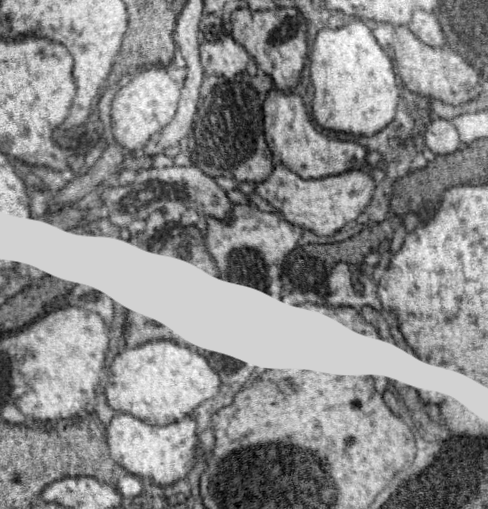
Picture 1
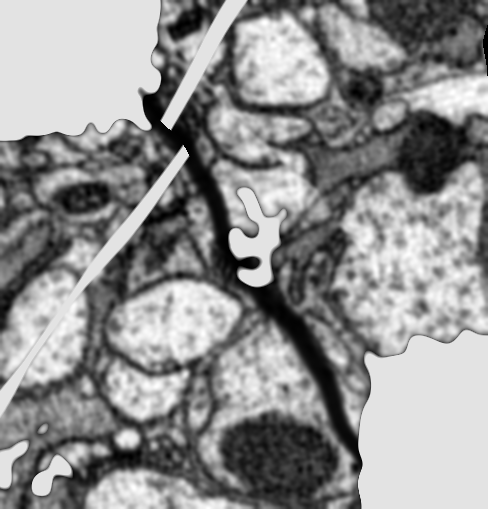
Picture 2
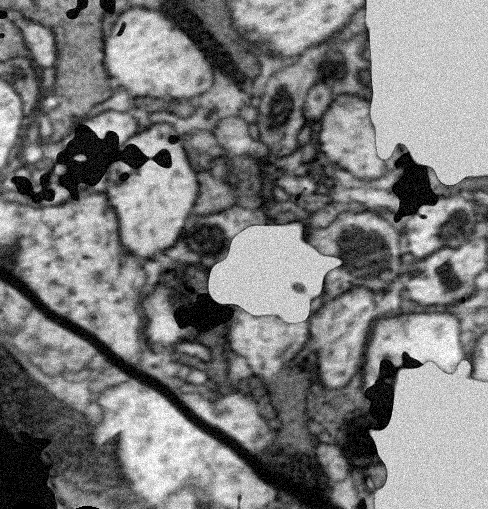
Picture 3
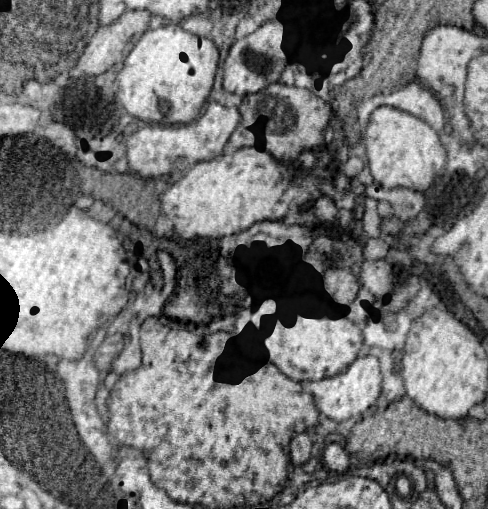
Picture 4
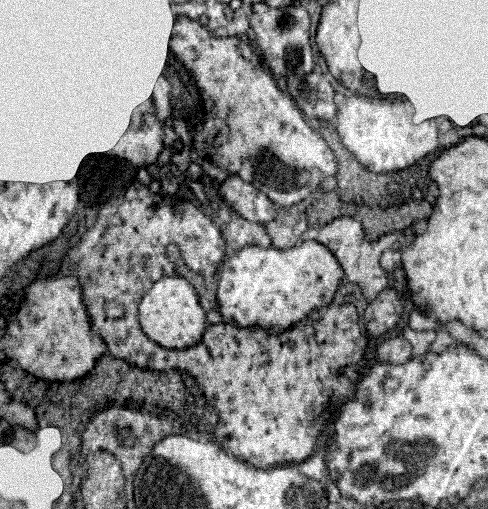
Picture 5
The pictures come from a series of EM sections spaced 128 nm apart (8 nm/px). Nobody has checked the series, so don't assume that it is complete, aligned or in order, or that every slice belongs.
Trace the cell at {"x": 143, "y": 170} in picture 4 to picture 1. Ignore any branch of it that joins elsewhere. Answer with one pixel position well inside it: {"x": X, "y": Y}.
{"x": 290, "y": 137}

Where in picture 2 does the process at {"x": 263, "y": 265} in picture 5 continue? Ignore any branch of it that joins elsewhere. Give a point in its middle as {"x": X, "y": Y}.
{"x": 177, "y": 323}

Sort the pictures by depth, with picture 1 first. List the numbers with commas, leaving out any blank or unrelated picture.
1, 2, 3, 4, 5

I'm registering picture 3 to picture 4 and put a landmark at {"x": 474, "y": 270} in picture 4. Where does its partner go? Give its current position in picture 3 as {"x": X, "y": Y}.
{"x": 251, "y": 36}

